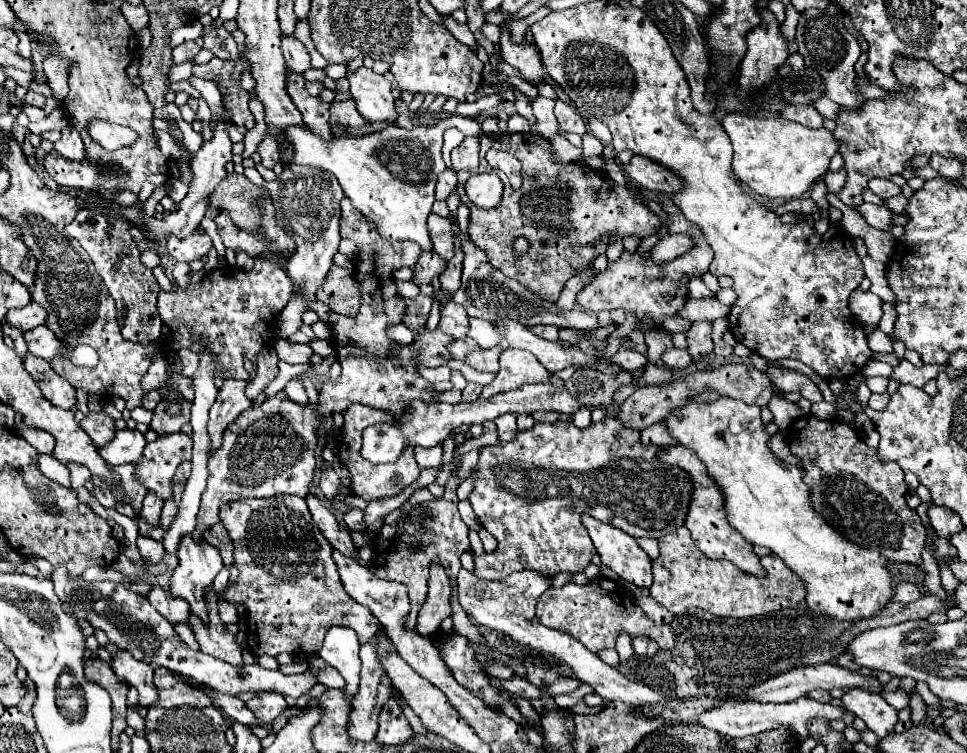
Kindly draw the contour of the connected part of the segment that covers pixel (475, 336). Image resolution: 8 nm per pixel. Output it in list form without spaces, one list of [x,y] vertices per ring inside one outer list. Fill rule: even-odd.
[[[471,319],[469,337],[481,349],[491,349],[491,347],[497,347],[497,343],[501,343],[501,335],[499,335],[497,327],[491,325],[489,321],[483,321],[483,319]]]

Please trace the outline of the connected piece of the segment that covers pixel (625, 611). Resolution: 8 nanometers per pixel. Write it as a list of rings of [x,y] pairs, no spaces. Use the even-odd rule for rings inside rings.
[[[595,579],[589,585],[575,585],[567,583],[561,588],[551,586],[537,603],[537,617],[543,625],[559,631],[567,631],[577,641],[581,641],[589,651],[599,653],[601,649],[613,649],[615,637],[619,631],[627,629],[631,637],[647,635],[659,643],[661,649],[673,649],[673,633],[669,625],[655,625],[645,613],[635,605],[629,591],[619,587],[611,579]]]

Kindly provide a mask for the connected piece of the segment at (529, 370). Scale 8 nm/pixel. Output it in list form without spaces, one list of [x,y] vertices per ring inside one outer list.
[[[509,349],[509,351],[503,351],[501,355],[497,389],[483,389],[479,397],[489,399],[491,395],[517,389],[525,383],[547,383],[549,379],[551,379],[551,373],[545,367],[541,367],[535,355],[521,349]]]

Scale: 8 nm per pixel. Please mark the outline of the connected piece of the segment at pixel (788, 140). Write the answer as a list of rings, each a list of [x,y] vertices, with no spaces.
[[[729,113],[721,123],[735,149],[733,173],[757,195],[769,199],[799,199],[819,177],[829,171],[829,161],[839,147],[833,133],[825,127],[809,129],[783,117],[763,119]]]

